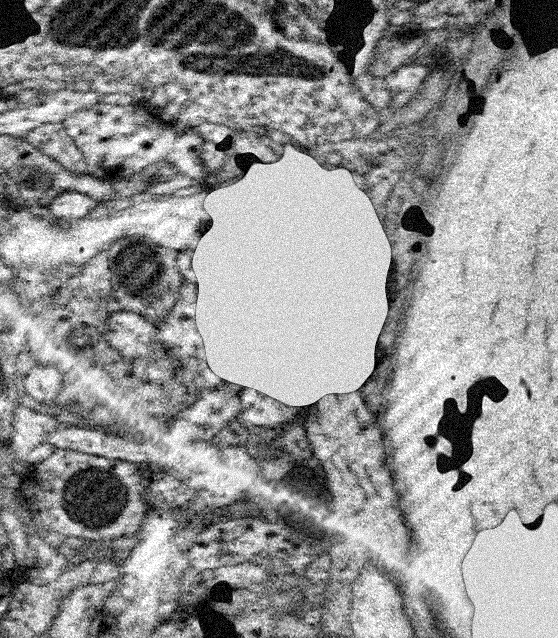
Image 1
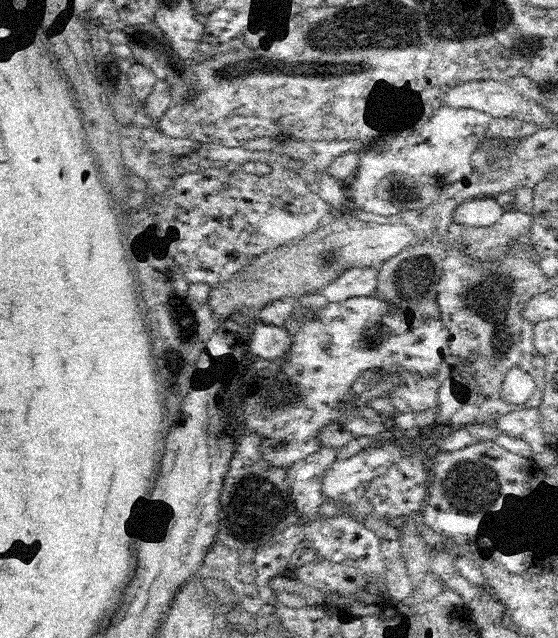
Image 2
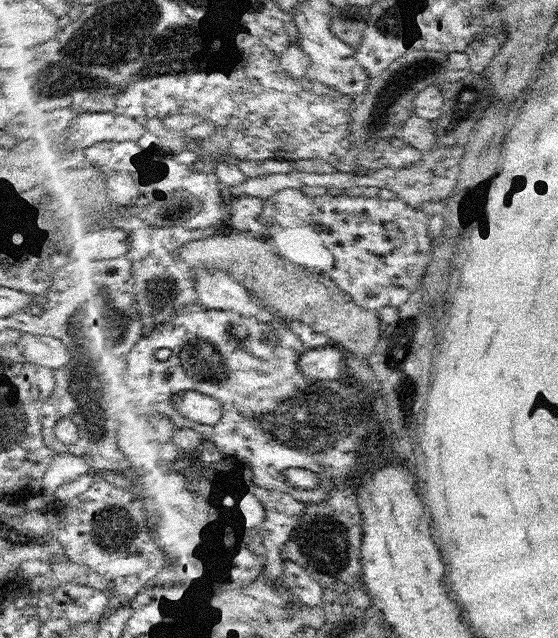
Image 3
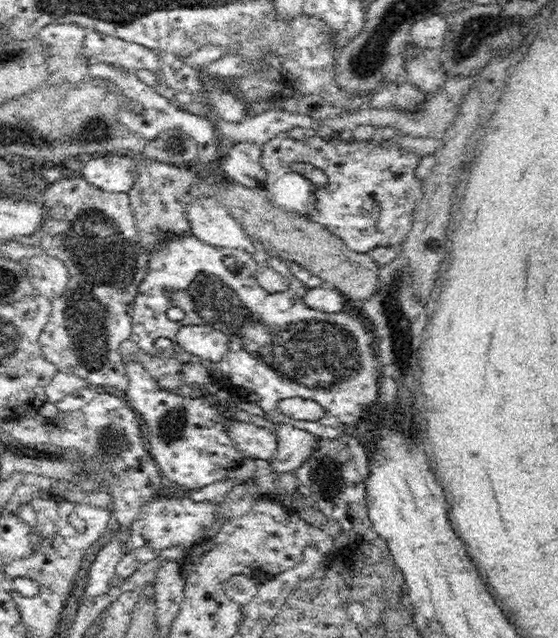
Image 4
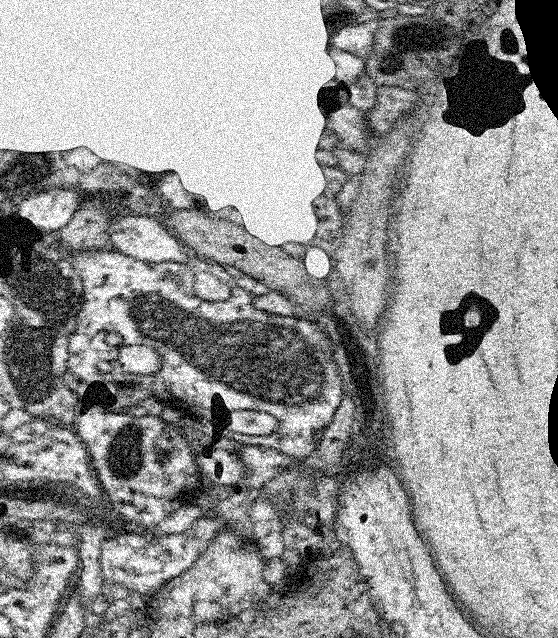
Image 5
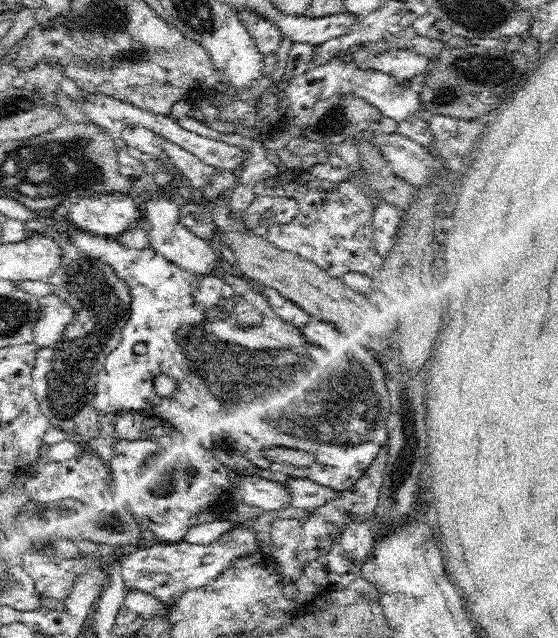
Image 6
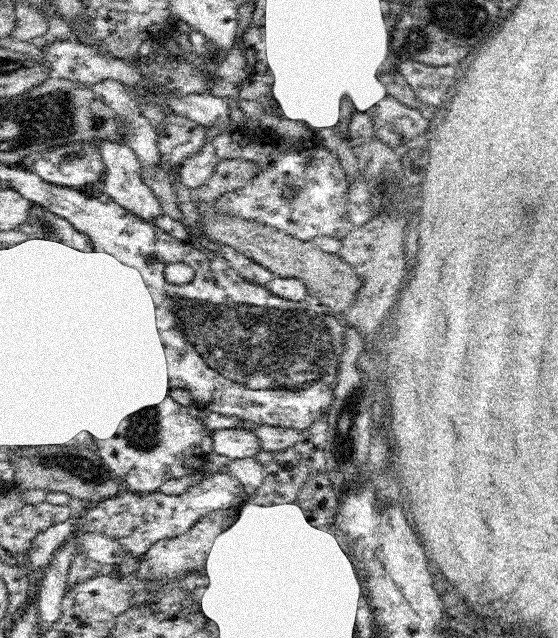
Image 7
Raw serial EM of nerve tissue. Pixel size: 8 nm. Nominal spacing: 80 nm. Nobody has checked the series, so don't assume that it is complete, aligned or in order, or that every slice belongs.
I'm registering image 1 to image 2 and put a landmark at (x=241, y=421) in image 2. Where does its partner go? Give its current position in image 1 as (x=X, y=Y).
(x=311, y=423)

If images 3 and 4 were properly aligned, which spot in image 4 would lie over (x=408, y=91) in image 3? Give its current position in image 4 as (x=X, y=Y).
(x=407, y=20)

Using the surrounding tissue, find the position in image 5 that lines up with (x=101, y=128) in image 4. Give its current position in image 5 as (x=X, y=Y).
(x=34, y=167)

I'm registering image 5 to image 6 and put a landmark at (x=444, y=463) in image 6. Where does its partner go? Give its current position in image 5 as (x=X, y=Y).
(x=409, y=420)

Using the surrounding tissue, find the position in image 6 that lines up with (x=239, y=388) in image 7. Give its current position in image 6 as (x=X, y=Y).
(x=284, y=438)

